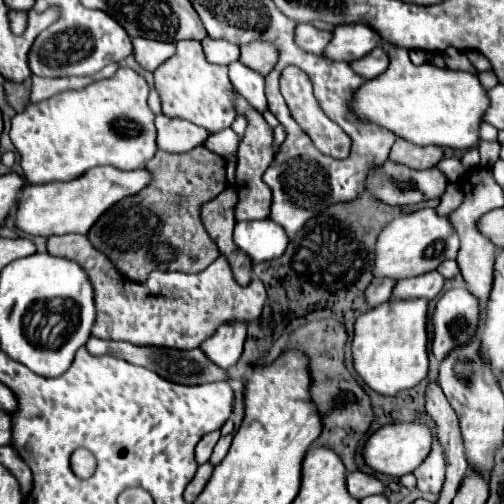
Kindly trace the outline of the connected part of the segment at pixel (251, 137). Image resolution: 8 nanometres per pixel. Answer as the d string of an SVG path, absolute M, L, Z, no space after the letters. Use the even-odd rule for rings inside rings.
M236 93L234 103L236 103L236 113L246 117L246 121L248 121L246 135L238 147L238 165L236 165L236 181L234 181L234 189L238 193L238 205L236 205L234 213L236 213L236 221L260 220L270 215L270 203L272 203L270 187L264 185L264 181L262 181L263 173L274 159L272 129L264 121L263 115L256 113L256 109L252 109L252 105L248 105L248 101L244 101L244 97L240 93ZM246 143L248 143L248 149L246 149Z

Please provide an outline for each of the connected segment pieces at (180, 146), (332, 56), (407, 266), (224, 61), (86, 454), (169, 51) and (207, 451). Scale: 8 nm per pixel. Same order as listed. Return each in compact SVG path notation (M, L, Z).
M166 115L156 117L156 145L160 151L166 153L182 153L196 145L204 143L204 137L210 133L206 129L200 129L184 119L170 119Z
M342 25L334 29L332 39L322 51L322 57L328 61L350 63L368 55L378 43L380 37L376 37L376 33L372 33L372 29L366 25Z
M424 207L414 213L398 215L390 221L376 239L376 259L374 259L374 277L390 277L390 279L406 279L416 277L428 271L434 271L448 257L456 259L460 249L460 241L456 231L448 223L448 217L440 217L434 209Z
M206 37L202 41L206 59L214 65L230 65L232 61L238 61L240 57L240 49L236 45L232 45L230 41L216 41L212 37Z
M78 449L78 451L72 455L70 461L72 461L74 473L78 473L78 477L82 477L82 479L90 477L90 475L94 473L94 469L96 469L96 459L94 459L94 455L92 455L90 451L86 451L86 449Z
M136 37L132 41L132 45L134 45L136 63L146 71L154 71L158 65L162 65L176 51L174 45L166 45L160 41L148 41L142 37Z
M212 431L212 433L208 433L208 435L196 445L196 461L198 461L200 465L210 459L212 449L214 449L214 445L218 443L218 439L220 439L220 431Z

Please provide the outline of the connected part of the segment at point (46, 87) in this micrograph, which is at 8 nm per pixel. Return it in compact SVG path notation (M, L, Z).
M108 65L104 67L100 73L96 75L88 75L88 77L58 77L58 79L44 79L44 77L36 77L32 75L32 93L30 93L30 101L36 103L36 101L42 101L42 99L48 99L56 93L62 93L62 91L68 91L68 89L84 89L86 85L94 83L94 81L100 81L100 79L108 79L116 73L118 65Z

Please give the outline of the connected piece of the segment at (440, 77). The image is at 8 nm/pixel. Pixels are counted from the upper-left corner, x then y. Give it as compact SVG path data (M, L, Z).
M381 40L383 49L390 56L390 65L384 73L368 79L356 89L350 109L360 121L376 123L396 137L414 145L438 145L450 149L474 149L478 147L478 127L484 111L488 109L488 97L478 77L466 71L440 69L430 63L414 65L406 51Z

